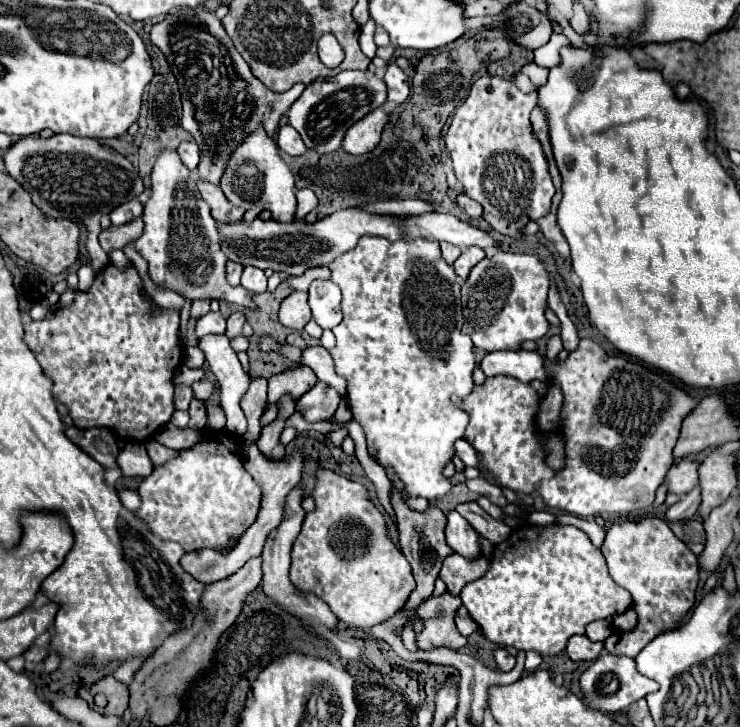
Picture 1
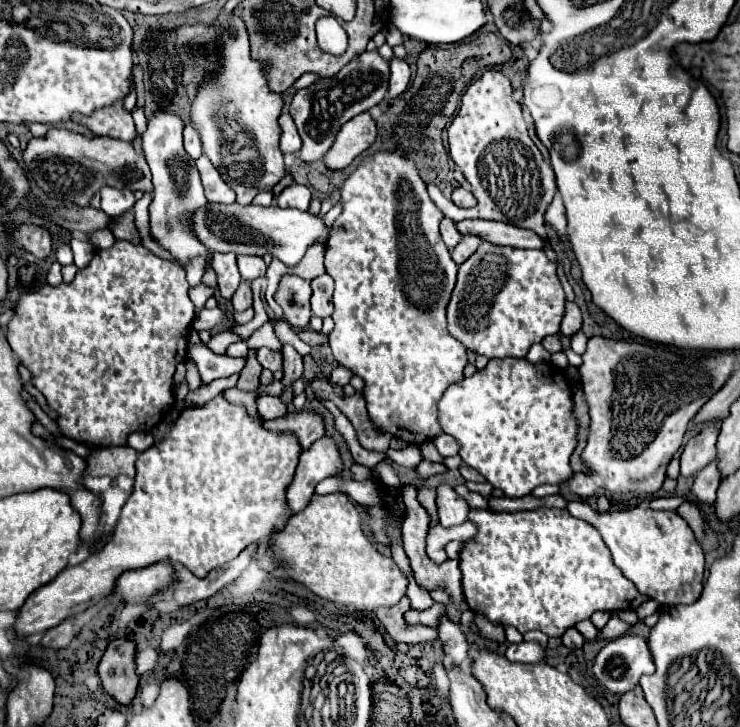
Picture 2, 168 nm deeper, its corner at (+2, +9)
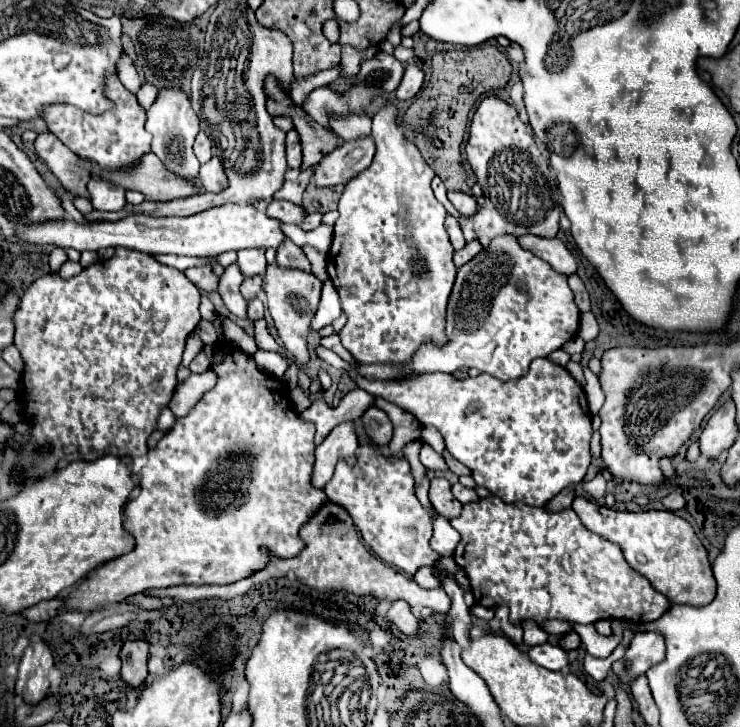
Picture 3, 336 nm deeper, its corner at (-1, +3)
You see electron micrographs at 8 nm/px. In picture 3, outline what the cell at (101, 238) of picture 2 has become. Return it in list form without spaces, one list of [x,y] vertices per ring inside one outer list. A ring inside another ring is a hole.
[[[63,188],[56,191],[56,195],[61,199],[62,206],[65,210],[65,220],[76,221],[80,224],[88,223],[73,203],[65,196],[65,192]]]

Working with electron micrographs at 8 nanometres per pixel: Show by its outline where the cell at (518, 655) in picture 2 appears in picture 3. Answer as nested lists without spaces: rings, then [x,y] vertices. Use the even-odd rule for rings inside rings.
[[[541,644],[541,646],[533,646],[529,650],[529,658],[549,670],[563,670],[569,664],[567,652],[559,646],[551,646],[551,644]]]

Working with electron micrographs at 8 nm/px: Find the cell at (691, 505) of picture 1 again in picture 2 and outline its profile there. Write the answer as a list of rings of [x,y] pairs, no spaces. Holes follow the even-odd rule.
[[[710,462],[704,470],[700,470],[694,478],[694,484],[690,488],[692,496],[700,504],[712,504],[716,500],[716,488],[720,484],[720,472],[716,468],[716,462]]]

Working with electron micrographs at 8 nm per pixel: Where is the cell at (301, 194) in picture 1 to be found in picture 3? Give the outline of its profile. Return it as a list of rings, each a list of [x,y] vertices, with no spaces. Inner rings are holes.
[[[271,200],[267,206],[267,216],[279,222],[289,222],[289,224],[301,224],[305,218],[303,208],[287,200]]]

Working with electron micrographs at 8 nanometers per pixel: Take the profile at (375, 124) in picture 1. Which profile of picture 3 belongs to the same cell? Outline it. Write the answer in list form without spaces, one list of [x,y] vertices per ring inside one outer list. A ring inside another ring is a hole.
[[[359,138],[343,142],[335,152],[323,156],[323,160],[313,170],[313,182],[319,188],[347,184],[359,172],[363,172],[375,154],[373,138]]]

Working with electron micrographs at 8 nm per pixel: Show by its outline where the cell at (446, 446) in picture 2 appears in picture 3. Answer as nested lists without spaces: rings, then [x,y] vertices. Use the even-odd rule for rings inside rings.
[[[425,426],[425,428],[423,428],[423,432],[421,432],[421,440],[423,440],[423,442],[427,442],[429,446],[433,446],[433,450],[435,450],[435,452],[439,452],[439,454],[445,450],[443,436],[441,436],[441,432],[439,432],[435,426]]]

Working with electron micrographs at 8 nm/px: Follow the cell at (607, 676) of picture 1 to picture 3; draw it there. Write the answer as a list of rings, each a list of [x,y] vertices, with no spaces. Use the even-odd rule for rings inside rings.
[[[651,630],[635,634],[625,656],[613,664],[613,672],[623,684],[629,684],[663,658],[665,658],[665,642],[661,632]]]

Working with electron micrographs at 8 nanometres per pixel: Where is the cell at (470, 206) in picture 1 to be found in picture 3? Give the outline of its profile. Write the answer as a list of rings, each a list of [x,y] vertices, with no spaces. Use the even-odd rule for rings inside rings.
[[[453,190],[453,192],[447,192],[451,204],[459,210],[459,214],[463,216],[473,216],[477,212],[477,202],[471,194],[465,194],[465,192],[459,192],[459,190]]]

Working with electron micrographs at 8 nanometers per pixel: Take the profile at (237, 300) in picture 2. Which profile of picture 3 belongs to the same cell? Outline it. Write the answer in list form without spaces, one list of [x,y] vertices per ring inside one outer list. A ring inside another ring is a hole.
[[[249,276],[249,278],[245,278],[243,284],[241,284],[241,294],[245,296],[245,300],[253,300],[257,296],[257,292],[261,290],[261,284],[263,284],[261,276]]]

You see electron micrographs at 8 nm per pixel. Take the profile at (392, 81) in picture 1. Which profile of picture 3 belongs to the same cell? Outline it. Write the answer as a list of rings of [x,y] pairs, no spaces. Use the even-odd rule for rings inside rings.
[[[409,64],[407,70],[405,70],[405,76],[397,88],[397,100],[411,100],[417,96],[417,92],[421,90],[423,86],[423,78],[425,78],[425,72],[421,66],[417,64]]]

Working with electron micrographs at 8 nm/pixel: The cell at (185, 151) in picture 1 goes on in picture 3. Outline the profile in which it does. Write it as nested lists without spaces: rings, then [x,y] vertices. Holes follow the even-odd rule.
[[[199,132],[197,134],[197,140],[195,140],[195,146],[193,146],[193,150],[195,150],[195,156],[199,158],[199,162],[201,164],[205,164],[207,160],[211,160],[211,140],[205,136],[205,132]]]

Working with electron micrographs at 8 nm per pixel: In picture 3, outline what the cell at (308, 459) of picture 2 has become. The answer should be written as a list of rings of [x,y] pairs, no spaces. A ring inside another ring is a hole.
[[[343,422],[331,430],[331,434],[323,440],[323,444],[315,450],[315,470],[313,470],[313,486],[323,488],[335,470],[337,460],[345,458],[349,462],[355,462],[355,450],[357,450],[357,432],[353,422]]]

